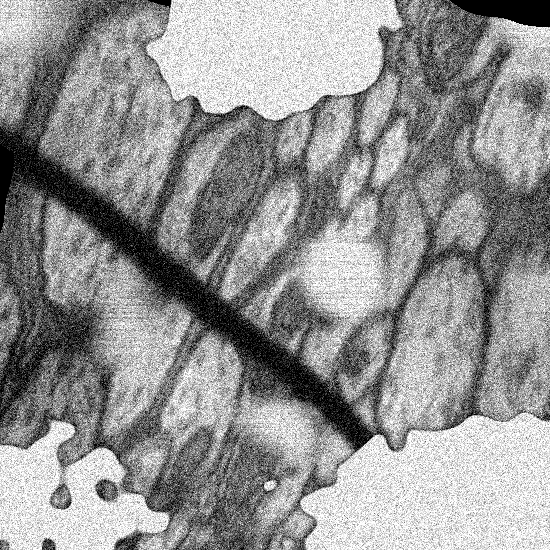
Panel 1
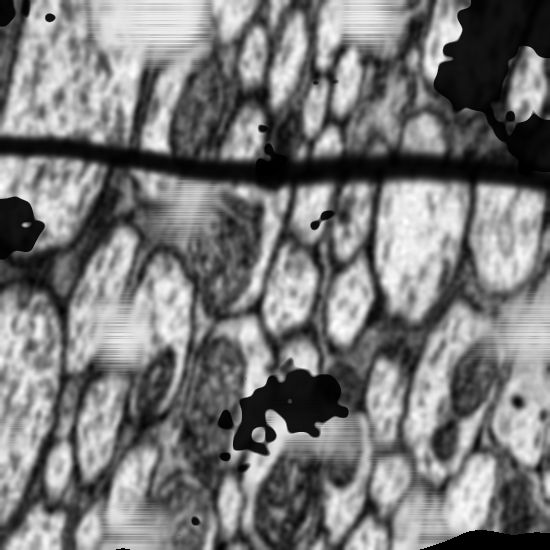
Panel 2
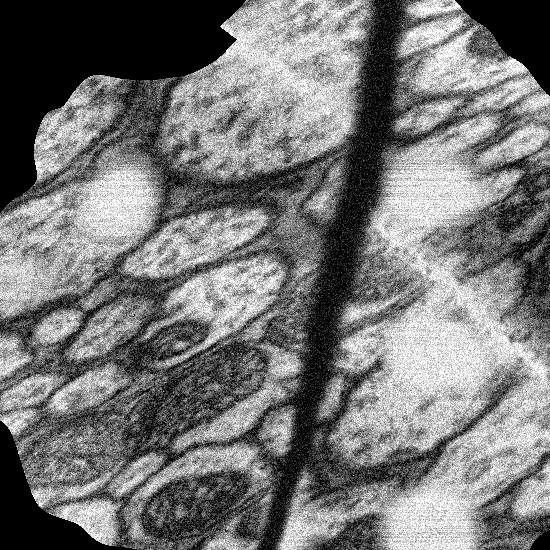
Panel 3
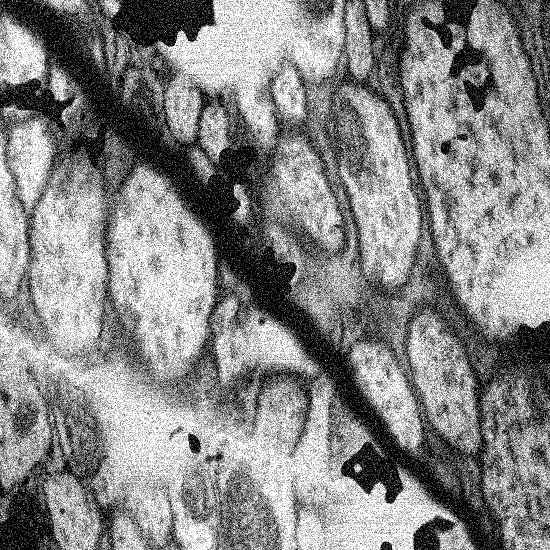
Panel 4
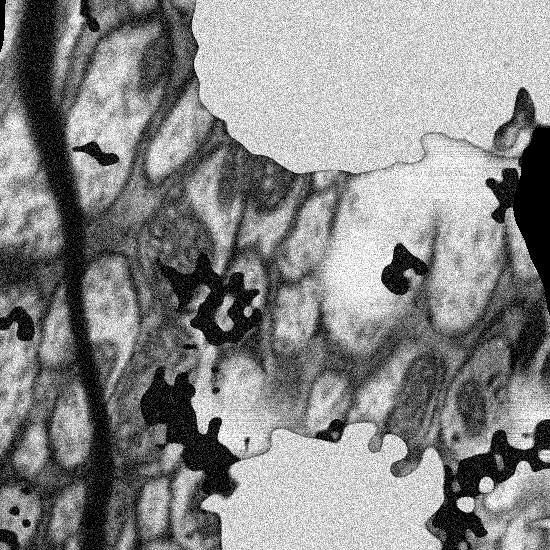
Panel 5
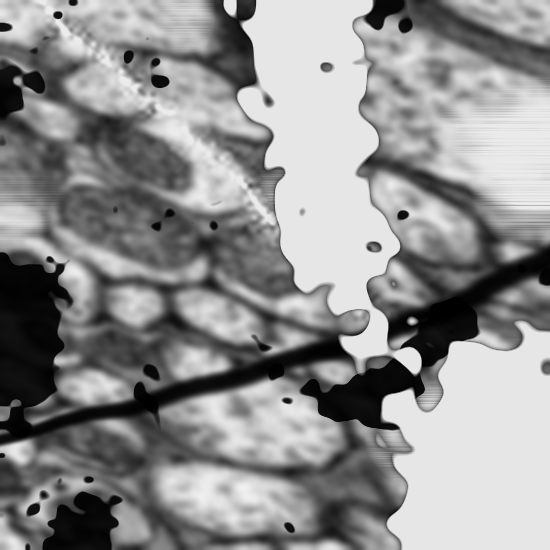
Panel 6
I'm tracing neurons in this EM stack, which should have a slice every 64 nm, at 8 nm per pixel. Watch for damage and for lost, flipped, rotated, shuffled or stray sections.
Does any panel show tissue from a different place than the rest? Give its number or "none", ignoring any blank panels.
none

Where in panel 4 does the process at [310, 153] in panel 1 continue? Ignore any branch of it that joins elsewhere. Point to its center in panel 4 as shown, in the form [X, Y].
[252, 92]

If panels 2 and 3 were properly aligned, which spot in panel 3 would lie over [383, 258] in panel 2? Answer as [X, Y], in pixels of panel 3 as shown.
[364, 393]

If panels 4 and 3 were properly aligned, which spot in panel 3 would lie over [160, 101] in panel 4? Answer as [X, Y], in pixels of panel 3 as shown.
[508, 205]

